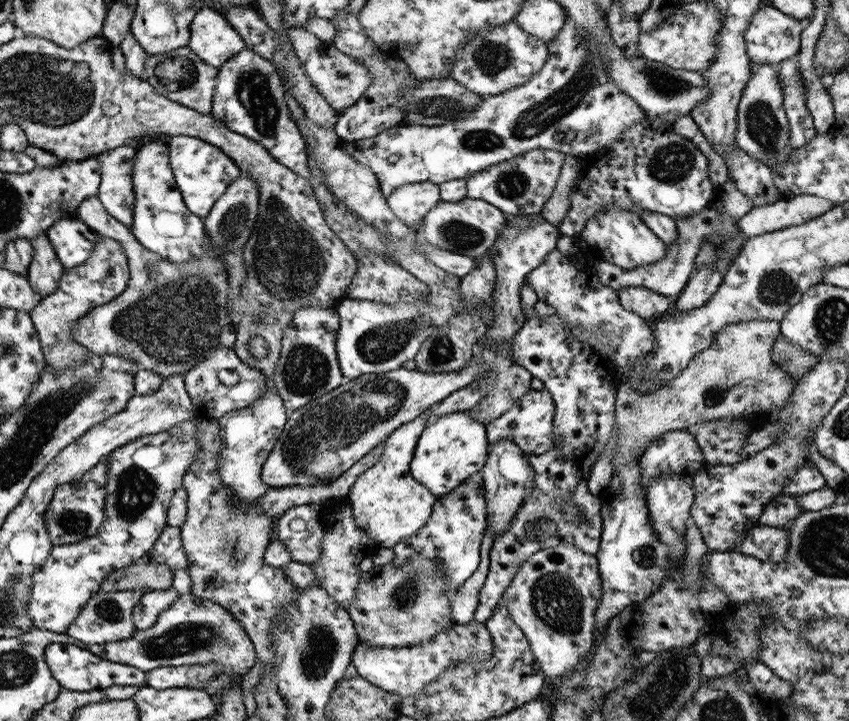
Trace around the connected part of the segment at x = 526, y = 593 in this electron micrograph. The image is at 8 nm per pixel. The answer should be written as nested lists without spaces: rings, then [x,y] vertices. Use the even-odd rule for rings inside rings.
[[[560,543],[552,548],[535,552],[512,578],[500,603],[507,606],[511,619],[528,639],[541,671],[546,677],[560,679],[589,658],[592,648],[598,641],[598,638],[594,637],[593,626],[595,608],[600,595],[600,572],[595,556],[580,551],[576,545]]]

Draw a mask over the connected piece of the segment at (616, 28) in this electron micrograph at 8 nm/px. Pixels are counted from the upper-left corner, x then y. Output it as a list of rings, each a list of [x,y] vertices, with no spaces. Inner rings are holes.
[[[613,1],[613,5],[607,12],[607,23],[611,38],[618,48],[623,48],[625,58],[639,58],[637,51],[637,40],[640,34],[639,19],[623,14],[619,2]]]

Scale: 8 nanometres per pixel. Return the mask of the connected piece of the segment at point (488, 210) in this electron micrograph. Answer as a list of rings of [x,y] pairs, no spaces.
[[[467,196],[460,202],[446,202],[441,199],[424,218],[421,240],[441,249],[475,258],[484,255],[493,246],[505,229],[507,219],[505,213],[485,200]]]

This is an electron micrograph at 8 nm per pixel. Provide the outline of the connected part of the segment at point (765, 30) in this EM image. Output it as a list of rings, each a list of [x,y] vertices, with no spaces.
[[[771,4],[758,9],[751,18],[745,32],[746,52],[752,64],[777,65],[783,60],[793,58],[800,50],[800,33],[804,23],[785,15]]]

